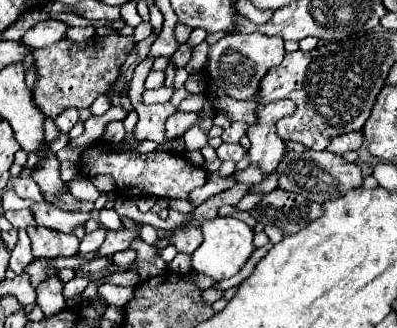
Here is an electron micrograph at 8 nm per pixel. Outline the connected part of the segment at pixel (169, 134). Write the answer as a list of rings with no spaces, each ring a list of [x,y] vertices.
[[[176,112],[166,120],[166,138],[180,138],[184,132],[188,132],[198,122],[196,112]]]

